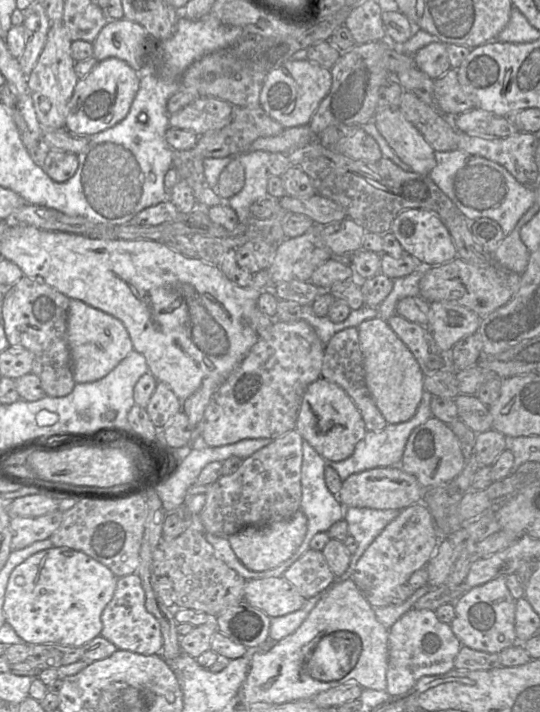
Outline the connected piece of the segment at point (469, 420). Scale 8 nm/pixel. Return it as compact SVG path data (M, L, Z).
M459 394L454 401L458 410L458 418L473 432L478 434L492 429L489 407L475 395Z

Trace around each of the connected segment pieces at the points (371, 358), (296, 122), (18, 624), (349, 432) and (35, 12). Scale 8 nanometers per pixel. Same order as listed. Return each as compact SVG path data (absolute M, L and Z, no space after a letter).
M379 317L366 320L358 327L363 354L367 389L388 424L410 420L419 406L424 391L424 375L410 350L386 321Z
M288 59L266 74L260 93L260 105L284 129L308 125L320 102L329 93L331 85L330 69L314 64L308 59Z
M52 547L39 551L11 572L5 590L6 623L26 644L82 647L102 631L101 614L112 599L117 577L81 551Z
M321 377L303 394L295 430L324 460L334 462L348 458L367 432L359 410L345 391Z
M41 1L30 4L22 12L26 42L23 54L17 59L22 71L28 76L42 53L52 22Z

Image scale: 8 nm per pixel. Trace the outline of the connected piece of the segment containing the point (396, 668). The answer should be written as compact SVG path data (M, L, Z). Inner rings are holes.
M410 609L388 631L386 692L405 693L423 676L444 674L454 668L454 659L462 644L450 625L440 622L434 611Z

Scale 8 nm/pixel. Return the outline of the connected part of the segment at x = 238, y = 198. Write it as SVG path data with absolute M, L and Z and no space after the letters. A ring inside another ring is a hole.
M253 151L241 153L237 156L244 166L245 183L243 188L233 197L228 199L228 205L235 210L238 221L245 222L250 215L251 205L261 199L268 197L268 151Z

